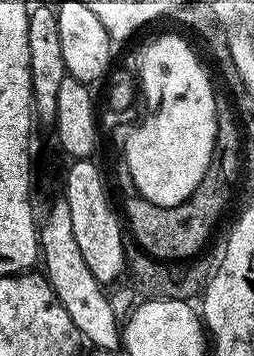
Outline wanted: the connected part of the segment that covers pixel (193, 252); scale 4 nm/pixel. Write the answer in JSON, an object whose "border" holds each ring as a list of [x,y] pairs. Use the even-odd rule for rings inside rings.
{"border":[[[218,168],[207,170],[201,183],[181,203],[163,209],[163,217],[147,217],[147,201],[138,195],[124,203],[125,225],[130,236],[142,247],[150,257],[158,257],[160,261],[186,261],[204,252],[203,244],[211,237],[223,208],[227,205],[228,178]]]}

